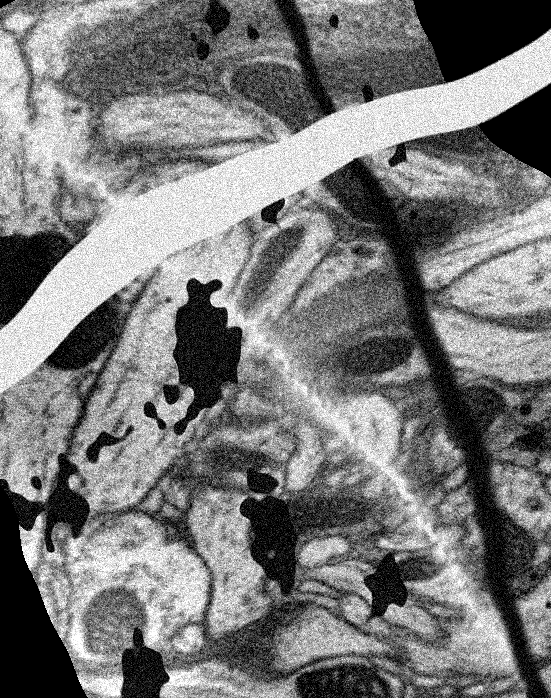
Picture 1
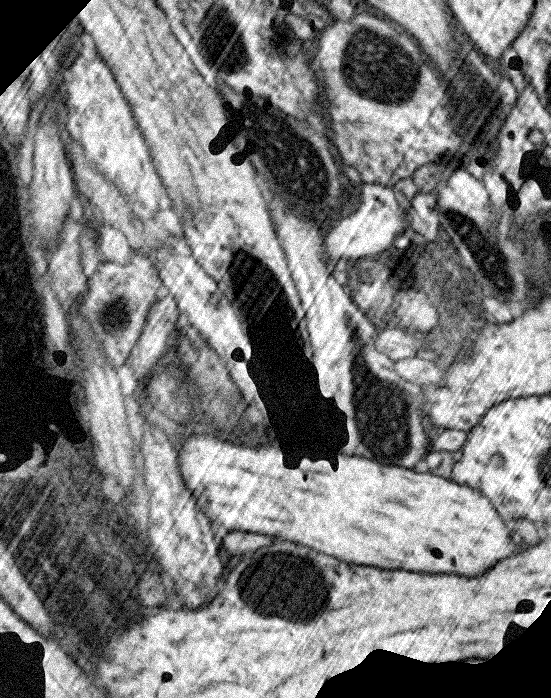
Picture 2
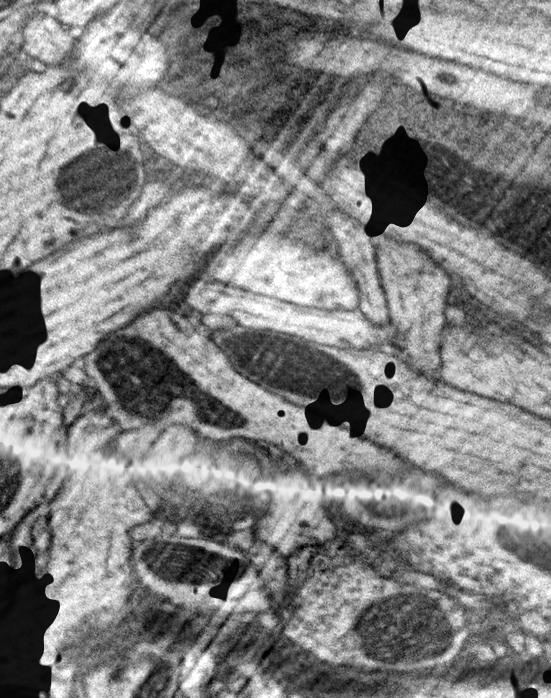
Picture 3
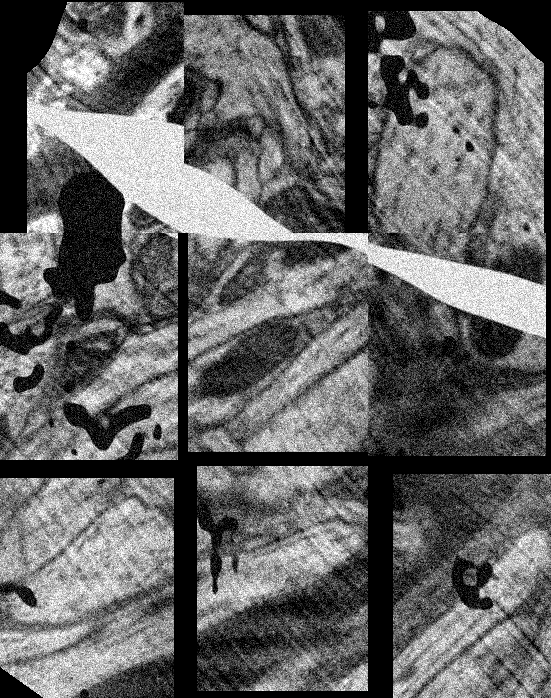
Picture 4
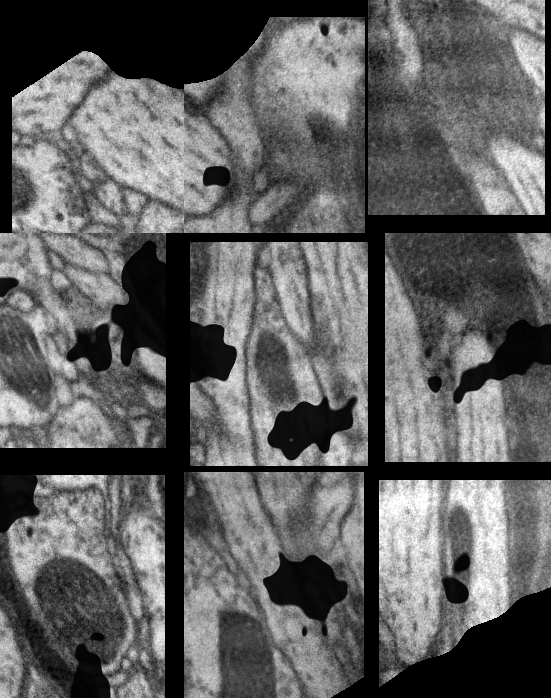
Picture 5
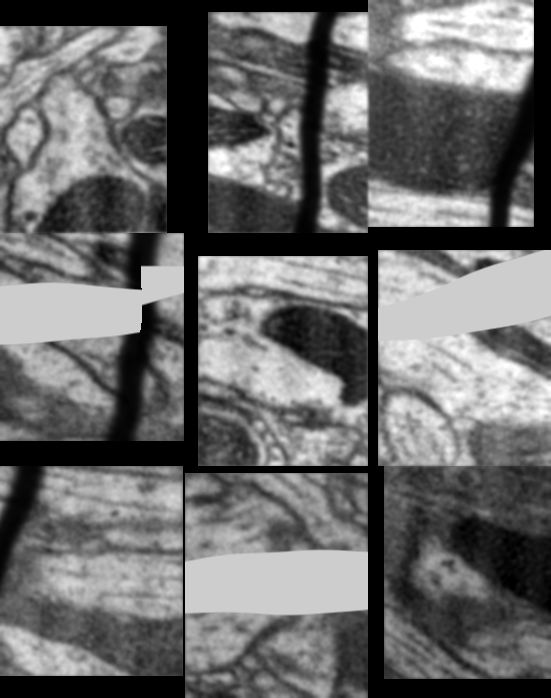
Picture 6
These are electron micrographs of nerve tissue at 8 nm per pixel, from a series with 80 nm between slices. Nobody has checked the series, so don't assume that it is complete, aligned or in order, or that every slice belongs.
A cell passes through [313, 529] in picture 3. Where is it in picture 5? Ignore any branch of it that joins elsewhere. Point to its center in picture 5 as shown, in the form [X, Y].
[79, 433]

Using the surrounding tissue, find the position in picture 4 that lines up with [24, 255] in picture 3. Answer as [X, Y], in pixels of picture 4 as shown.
[496, 189]

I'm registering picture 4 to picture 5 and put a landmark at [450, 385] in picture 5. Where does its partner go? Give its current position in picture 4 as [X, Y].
[296, 530]

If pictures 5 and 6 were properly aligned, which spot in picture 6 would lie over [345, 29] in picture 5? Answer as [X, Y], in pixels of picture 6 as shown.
[427, 532]

